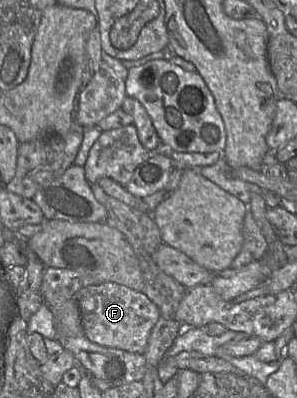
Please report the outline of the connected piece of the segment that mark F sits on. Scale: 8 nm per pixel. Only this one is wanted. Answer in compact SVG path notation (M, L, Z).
M106 282L82 288L75 296L84 335L100 346L143 354L152 329L160 318L159 308L143 292Z

